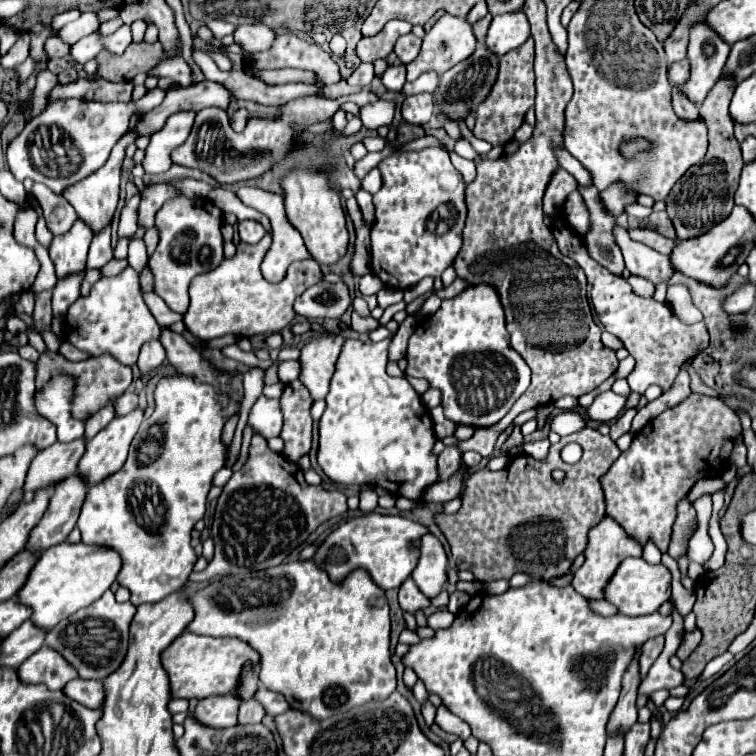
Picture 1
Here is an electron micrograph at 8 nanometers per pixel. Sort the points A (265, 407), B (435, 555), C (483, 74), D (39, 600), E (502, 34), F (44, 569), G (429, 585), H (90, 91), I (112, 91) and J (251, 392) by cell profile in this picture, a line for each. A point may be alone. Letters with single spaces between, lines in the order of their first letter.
A
B G
C
D F
E
H I
J

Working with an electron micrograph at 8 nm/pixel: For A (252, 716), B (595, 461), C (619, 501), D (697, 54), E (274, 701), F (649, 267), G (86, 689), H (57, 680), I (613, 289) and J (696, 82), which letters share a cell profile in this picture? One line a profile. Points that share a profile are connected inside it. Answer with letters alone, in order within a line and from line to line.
A
B
C
D J
E
F
G
H
I

